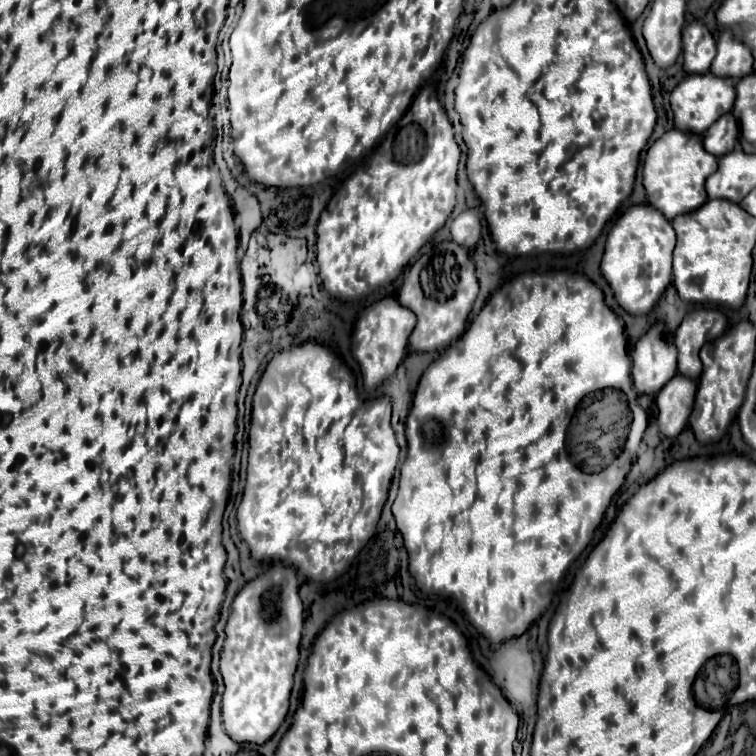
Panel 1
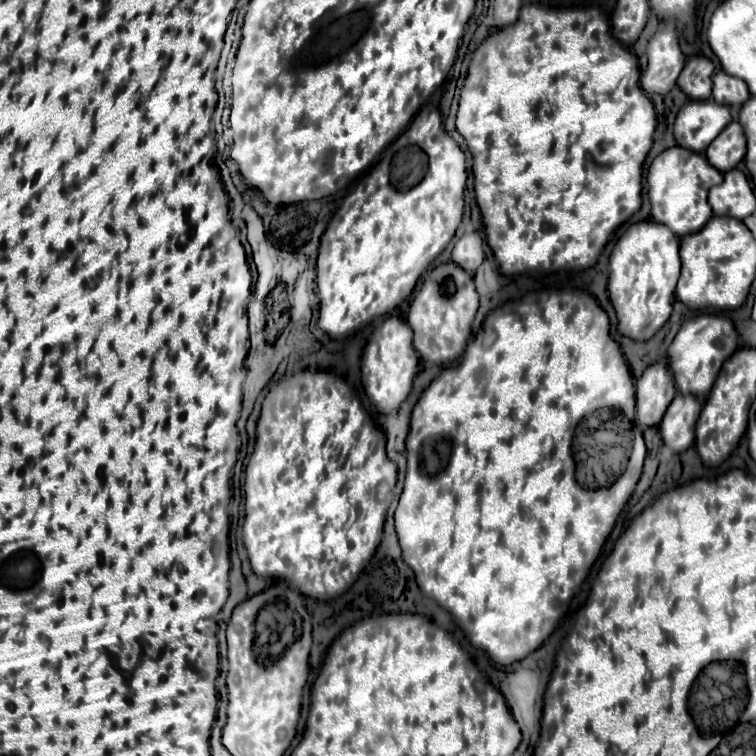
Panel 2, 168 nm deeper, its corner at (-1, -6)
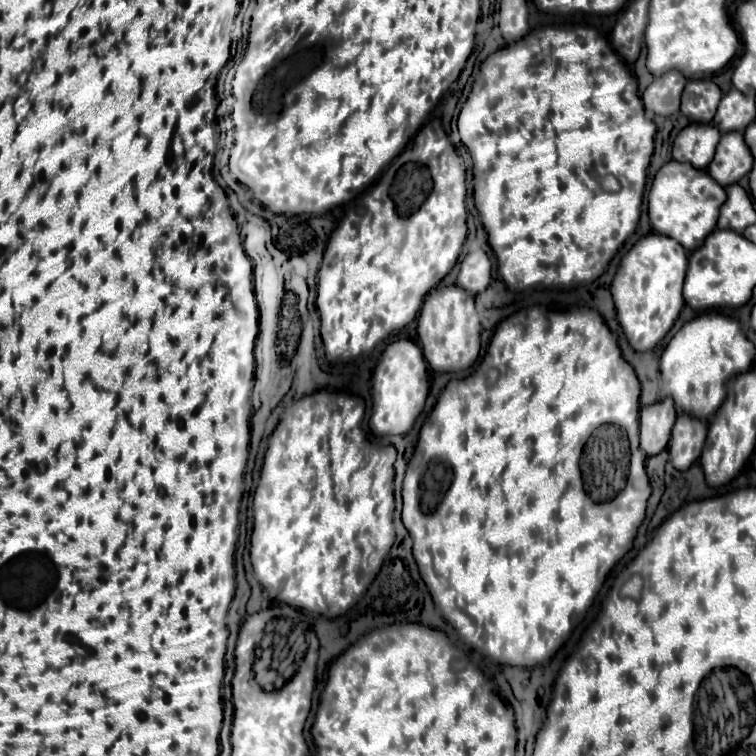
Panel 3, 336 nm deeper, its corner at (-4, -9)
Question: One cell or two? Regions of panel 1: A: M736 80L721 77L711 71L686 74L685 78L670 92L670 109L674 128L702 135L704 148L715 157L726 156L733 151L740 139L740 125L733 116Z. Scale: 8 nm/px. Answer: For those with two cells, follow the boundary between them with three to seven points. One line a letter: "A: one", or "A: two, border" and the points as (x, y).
A: two, border (731, 112), (725, 112), (701, 134)

